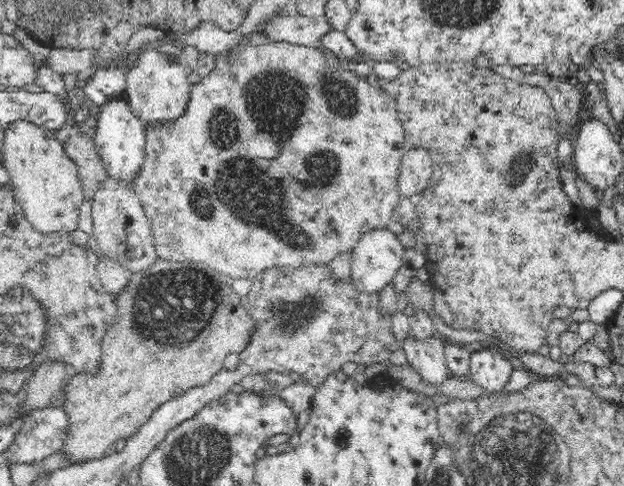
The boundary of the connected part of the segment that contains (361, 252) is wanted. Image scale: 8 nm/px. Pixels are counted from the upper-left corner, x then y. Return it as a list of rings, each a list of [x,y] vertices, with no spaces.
[[[377,229],[362,236],[360,242],[351,250],[351,269],[348,279],[353,289],[360,294],[378,295],[398,274],[404,260],[403,253],[404,250],[396,240],[395,234],[388,230]]]

